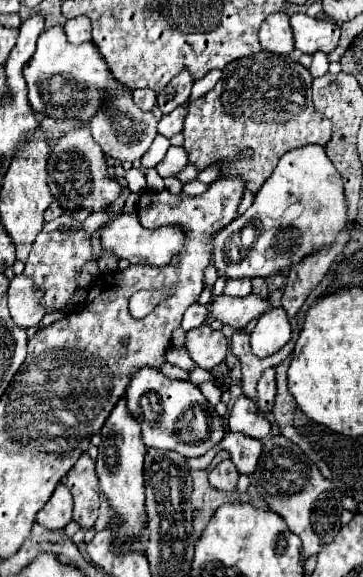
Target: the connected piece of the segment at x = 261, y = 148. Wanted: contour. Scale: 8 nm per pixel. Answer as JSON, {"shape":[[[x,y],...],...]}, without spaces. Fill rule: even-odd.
{"shape":[[[259,51],[251,57],[243,57],[239,61],[231,61],[223,69],[223,77],[219,83],[205,93],[201,99],[195,99],[189,105],[189,113],[185,117],[185,151],[189,155],[189,165],[197,169],[205,169],[209,165],[221,165],[219,177],[241,177],[245,189],[257,193],[261,185],[271,177],[273,169],[277,167],[281,155],[291,149],[305,147],[305,145],[321,145],[325,147],[331,139],[331,121],[325,119],[321,113],[315,111],[311,101],[311,73],[289,55],[275,55],[267,51]],[[251,149],[251,157],[239,157],[241,151]]]}

